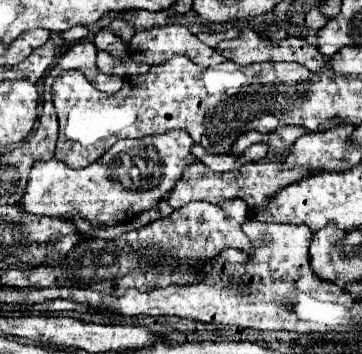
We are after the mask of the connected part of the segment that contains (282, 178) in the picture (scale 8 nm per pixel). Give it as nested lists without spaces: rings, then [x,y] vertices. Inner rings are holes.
[[[258,161],[258,163],[248,163],[248,165],[242,165],[240,169],[236,171],[230,171],[230,173],[212,173],[204,163],[194,163],[190,165],[184,173],[182,173],[182,179],[176,183],[176,187],[170,191],[170,197],[168,197],[168,203],[174,207],[174,209],[180,209],[184,207],[186,203],[190,201],[208,201],[208,203],[222,203],[226,199],[244,199],[248,207],[256,209],[256,207],[266,207],[272,199],[274,193],[278,193],[278,189],[302,179],[308,171],[302,169],[302,167],[296,167],[296,169],[282,169],[282,163],[280,161]]]

